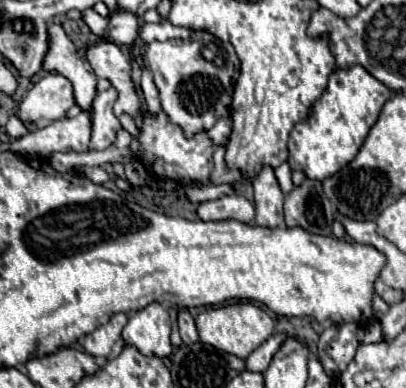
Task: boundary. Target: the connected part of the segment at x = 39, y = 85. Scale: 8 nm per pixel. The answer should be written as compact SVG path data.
M49 72L39 82L35 82L21 100L19 118L23 122L57 120L65 118L73 106L75 98L71 82L57 72Z

